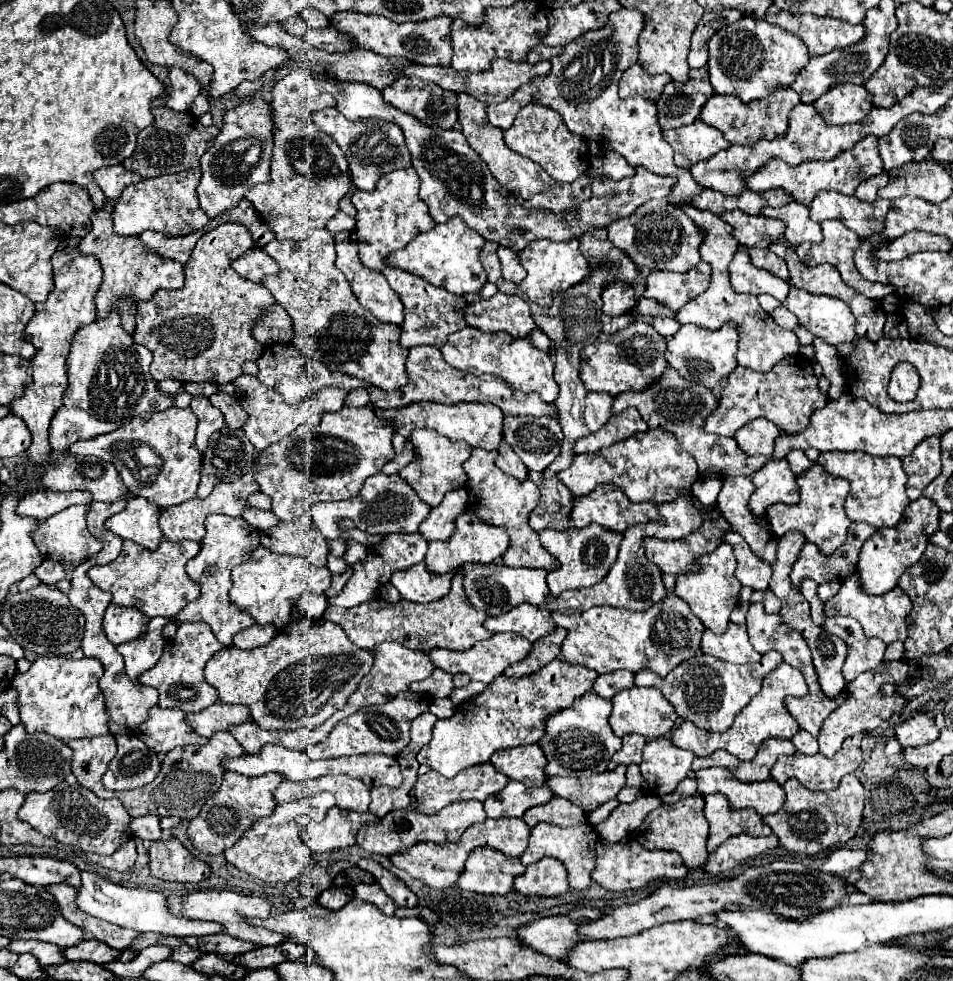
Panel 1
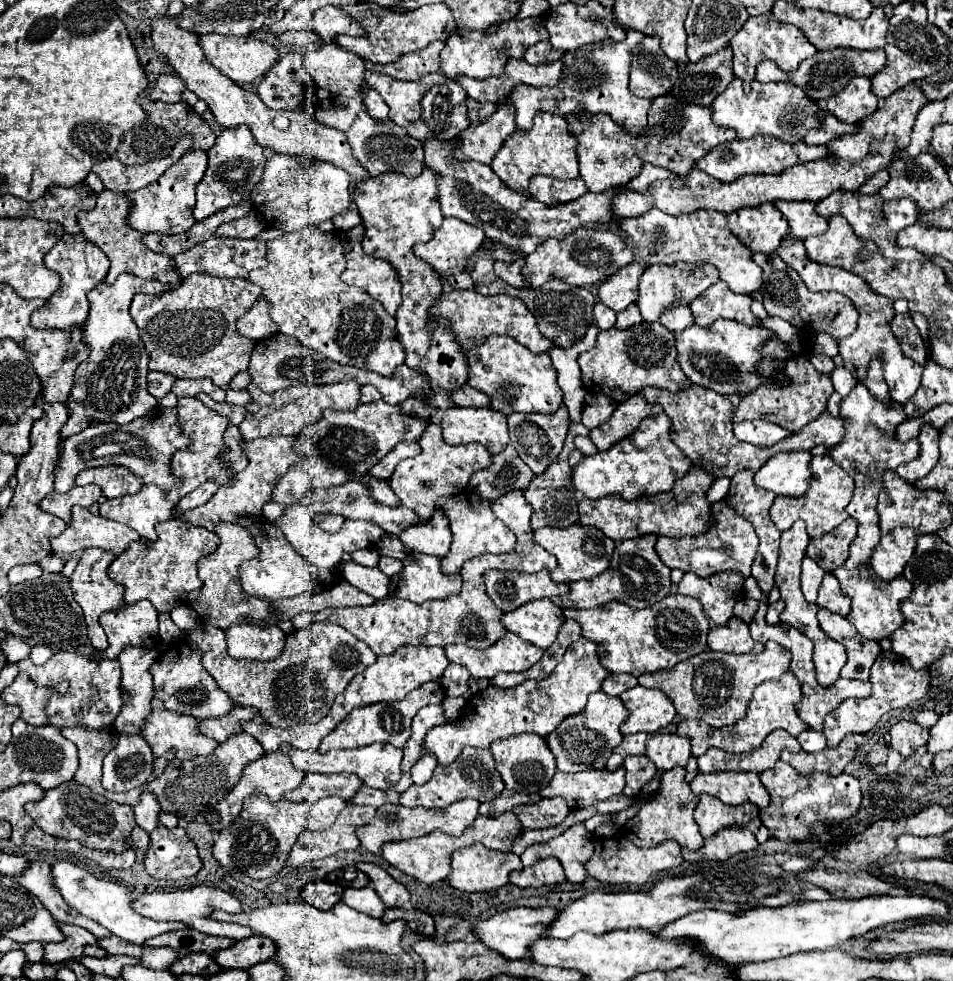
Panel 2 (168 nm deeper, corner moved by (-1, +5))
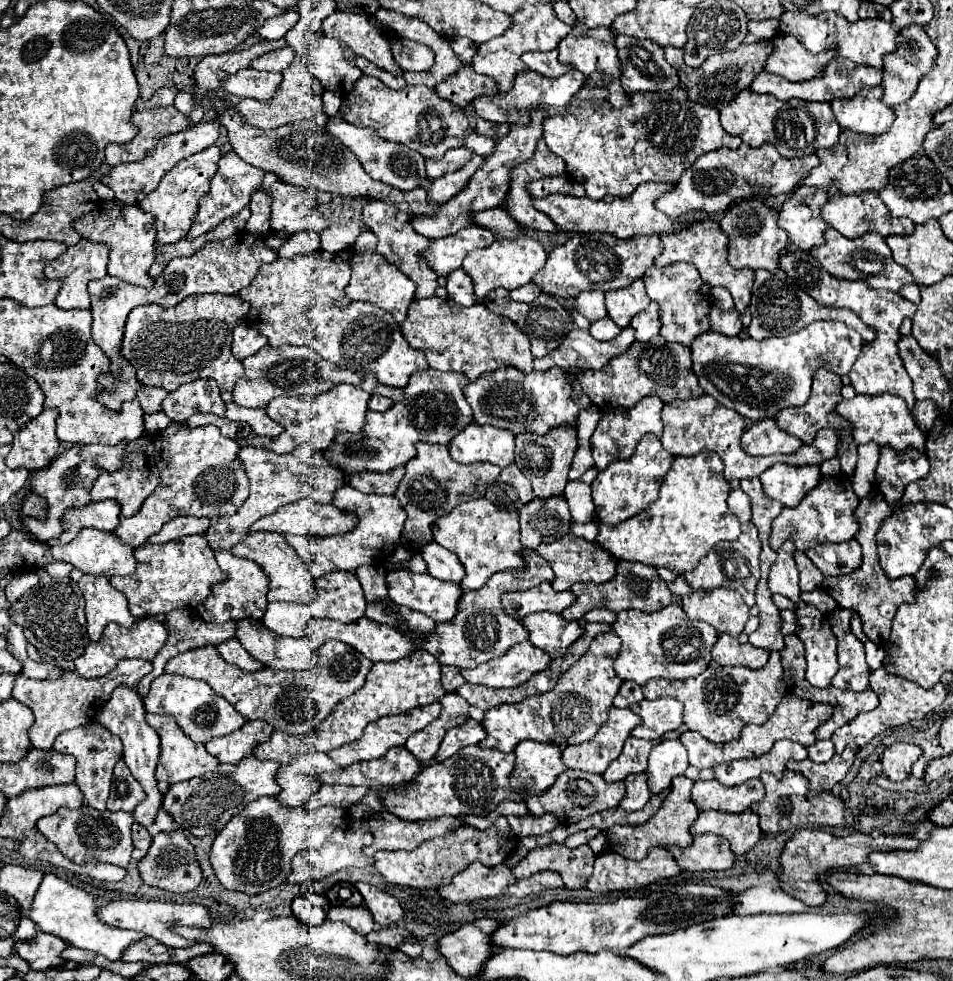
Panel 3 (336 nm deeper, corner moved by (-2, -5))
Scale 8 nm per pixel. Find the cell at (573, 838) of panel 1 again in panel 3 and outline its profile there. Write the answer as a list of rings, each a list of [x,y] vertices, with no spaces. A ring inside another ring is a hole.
[[[551,843],[545,847],[531,849],[527,857],[521,859],[511,869],[511,873],[517,879],[525,879],[531,877],[533,873],[551,869],[563,877],[569,889],[583,889],[593,873],[593,861],[595,853],[587,845],[581,845],[577,849],[567,849],[565,845]]]

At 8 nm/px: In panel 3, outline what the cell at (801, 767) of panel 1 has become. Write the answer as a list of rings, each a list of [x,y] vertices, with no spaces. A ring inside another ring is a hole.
[[[845,747],[841,755],[835,755],[827,763],[813,763],[811,759],[805,759],[801,763],[789,761],[787,769],[807,777],[813,791],[831,791],[837,783],[843,781],[843,777],[853,765],[853,759],[855,759],[855,751],[851,747]]]

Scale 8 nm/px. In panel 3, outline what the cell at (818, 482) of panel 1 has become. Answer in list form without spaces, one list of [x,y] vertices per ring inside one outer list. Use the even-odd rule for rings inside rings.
[[[847,475],[821,477],[821,483],[809,491],[803,501],[793,509],[783,509],[781,515],[773,521],[773,531],[769,537],[769,545],[777,551],[787,539],[791,539],[797,551],[807,551],[821,543],[845,543],[853,539],[859,531],[859,523],[855,519],[855,509],[859,505],[859,497],[851,489],[851,479]]]

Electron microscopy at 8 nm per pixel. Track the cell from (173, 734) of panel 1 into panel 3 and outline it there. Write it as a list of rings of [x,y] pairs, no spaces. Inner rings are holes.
[[[147,713],[145,719],[159,733],[159,739],[161,739],[161,755],[159,755],[157,773],[155,773],[155,777],[157,777],[159,783],[173,785],[173,783],[179,783],[179,781],[187,781],[187,779],[193,779],[193,777],[201,777],[207,771],[215,771],[217,769],[219,761],[213,759],[213,755],[209,755],[205,751],[205,745],[195,743],[187,735],[183,735],[183,731],[175,723],[175,719],[169,719],[167,715],[153,715],[153,713]]]

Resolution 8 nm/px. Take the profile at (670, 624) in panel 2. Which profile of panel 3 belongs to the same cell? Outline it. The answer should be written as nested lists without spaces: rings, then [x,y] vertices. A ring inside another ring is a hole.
[[[671,603],[657,613],[641,613],[637,609],[627,609],[617,613],[613,631],[623,641],[621,655],[615,661],[615,671],[623,681],[635,681],[645,685],[649,679],[691,679],[707,669],[711,663],[711,647],[717,641],[717,633],[709,623],[687,619],[679,603]]]

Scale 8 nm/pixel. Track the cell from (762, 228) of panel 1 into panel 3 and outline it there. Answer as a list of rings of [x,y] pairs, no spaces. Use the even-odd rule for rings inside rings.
[[[751,197],[751,199],[743,199],[739,203],[733,203],[729,207],[729,211],[725,211],[723,219],[719,221],[723,233],[727,235],[729,243],[729,257],[727,261],[735,267],[735,269],[767,269],[773,271],[779,267],[779,251],[783,247],[787,247],[789,237],[787,233],[777,225],[777,209],[769,207],[765,201]]]

